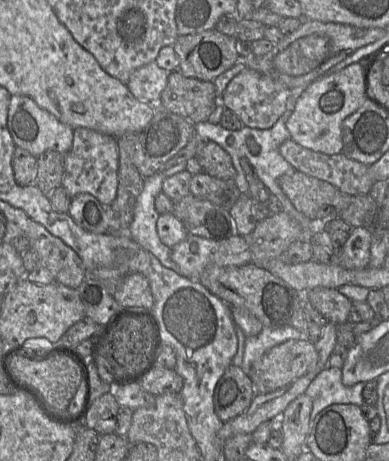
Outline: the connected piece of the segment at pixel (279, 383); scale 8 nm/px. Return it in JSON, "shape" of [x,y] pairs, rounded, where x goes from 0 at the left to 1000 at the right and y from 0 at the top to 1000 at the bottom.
{"shape":[[[740,738],[699,753],[656,783],[643,822],[661,855],[689,855],[802,805],[815,781],[805,742]]]}

